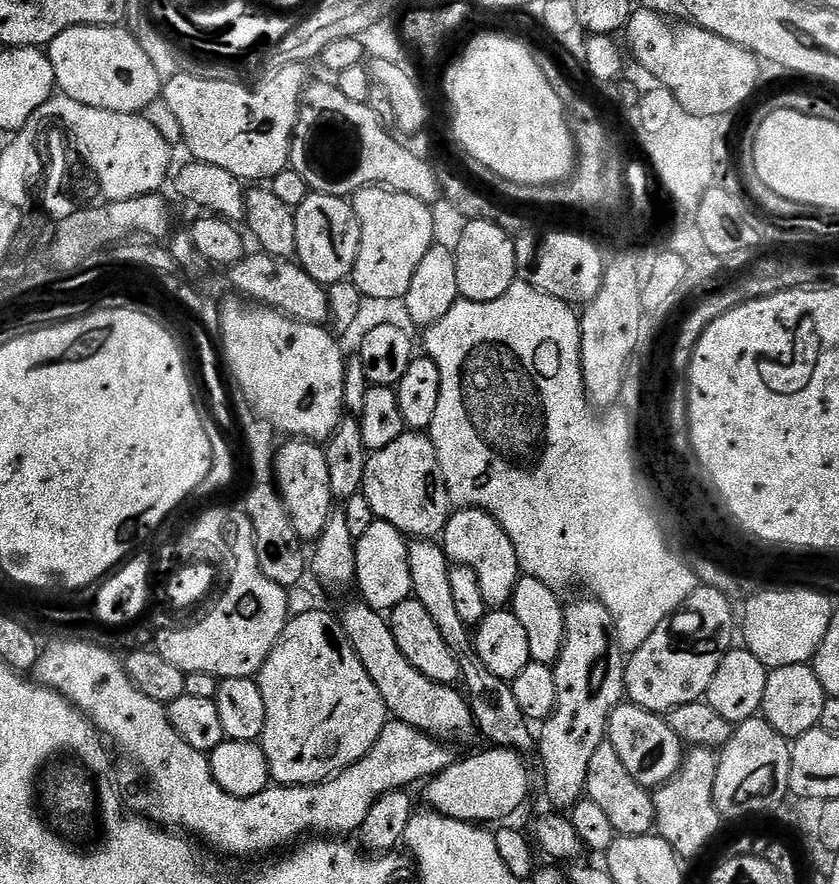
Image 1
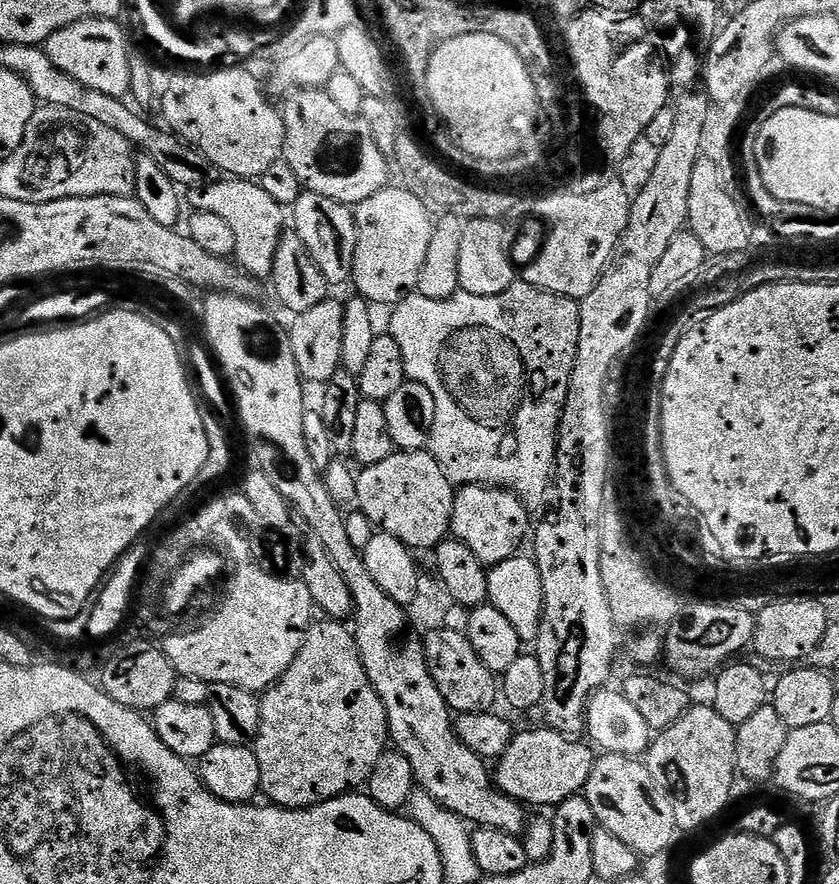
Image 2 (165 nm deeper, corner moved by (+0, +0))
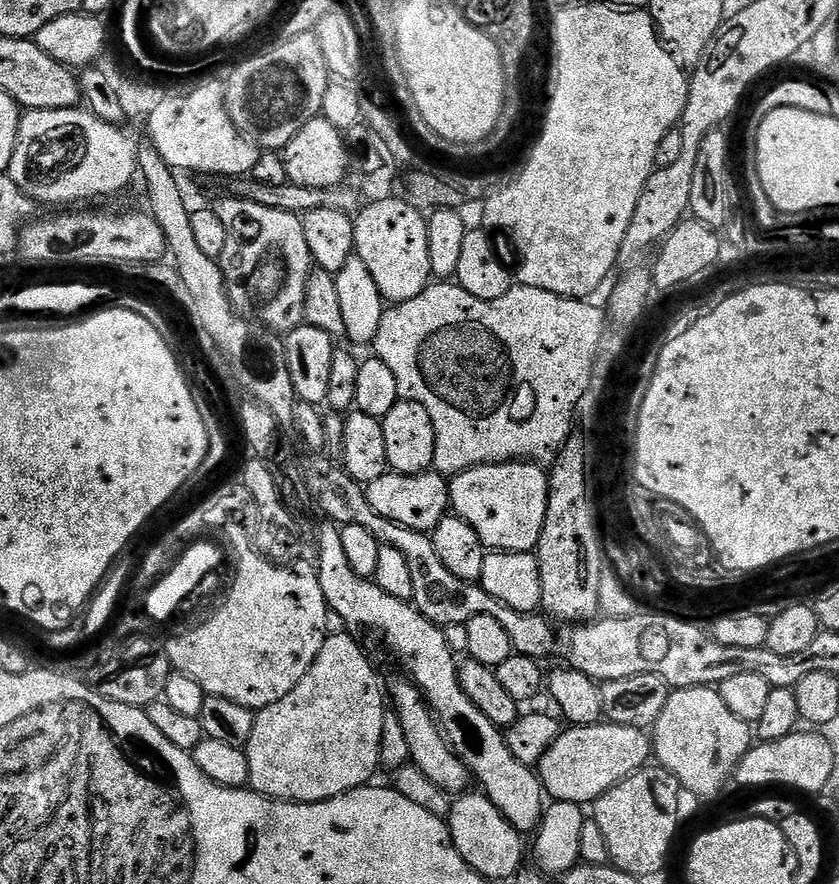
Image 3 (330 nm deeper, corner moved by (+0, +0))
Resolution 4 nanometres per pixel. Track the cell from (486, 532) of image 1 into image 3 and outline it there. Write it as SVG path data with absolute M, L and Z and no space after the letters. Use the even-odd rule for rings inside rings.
M527 459L501 460L499 464L479 464L470 470L451 477L448 485L450 508L455 515L461 516L483 542L485 549L494 552L535 553L542 538L542 526L546 522L548 505L548 472L540 469L536 462Z

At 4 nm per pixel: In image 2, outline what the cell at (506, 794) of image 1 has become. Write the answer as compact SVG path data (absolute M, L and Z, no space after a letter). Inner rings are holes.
M536 726L533 732L517 731L513 735L510 746L500 759L494 764L494 783L497 788L505 792L510 798L514 798L522 806L528 804L549 804L555 806L568 800L571 796L583 793L586 782L590 778L590 770L596 764L596 756L593 749L587 743L579 744L579 739L571 736L563 736L561 732L555 732L554 729L547 726Z

